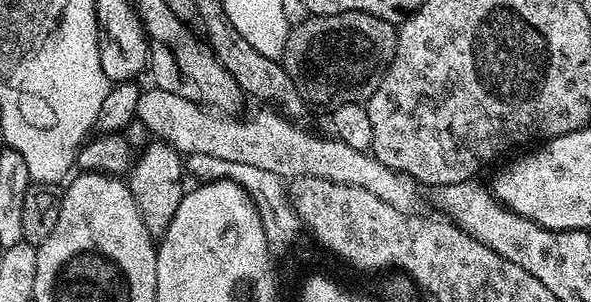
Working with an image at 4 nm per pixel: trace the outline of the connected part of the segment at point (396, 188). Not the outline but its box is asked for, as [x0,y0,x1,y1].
[136,85,418,213]

